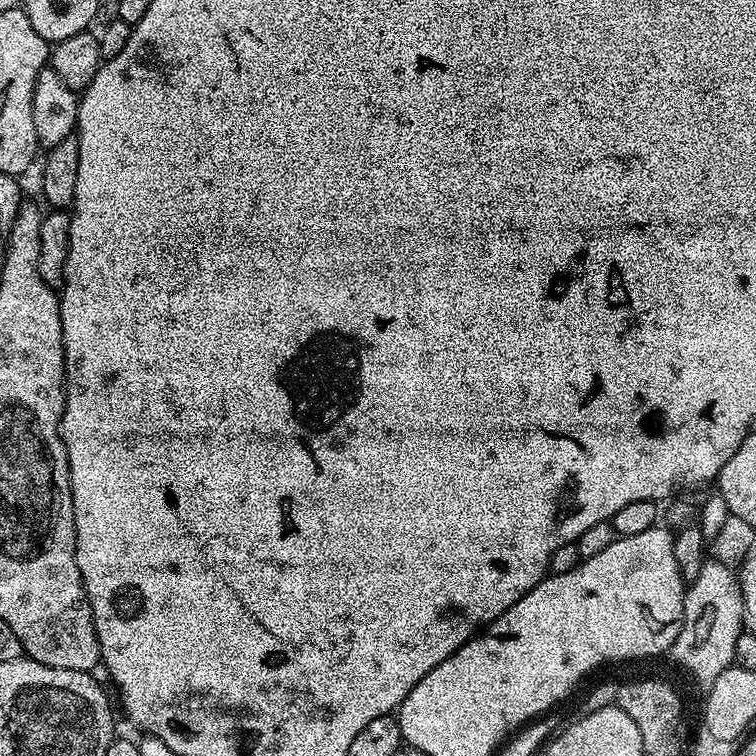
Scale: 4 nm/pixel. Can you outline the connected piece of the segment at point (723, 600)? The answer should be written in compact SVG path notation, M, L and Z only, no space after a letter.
M706 562L694 578L694 582L687 585L684 594L684 621L680 627L678 638L672 644L671 655L676 655L676 660L697 680L701 686L707 686L718 678L734 664L734 642L738 642L740 633L744 627L744 603L742 602L742 590L740 589L740 577L729 565L719 562Z

